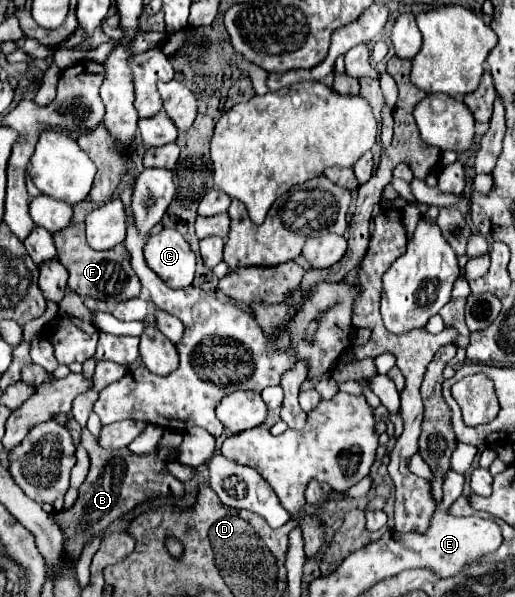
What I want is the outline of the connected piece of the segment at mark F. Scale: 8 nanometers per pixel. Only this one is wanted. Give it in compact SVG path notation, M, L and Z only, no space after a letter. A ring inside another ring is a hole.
M72 223L64 231L54 235L54 243L58 249L58 261L68 271L68 289L82 295L82 297L94 297L108 303L120 303L132 297L140 295L140 279L134 275L134 269L130 265L130 255L124 245L116 245L108 251L94 251L86 243L84 235L84 223L76 225Z

